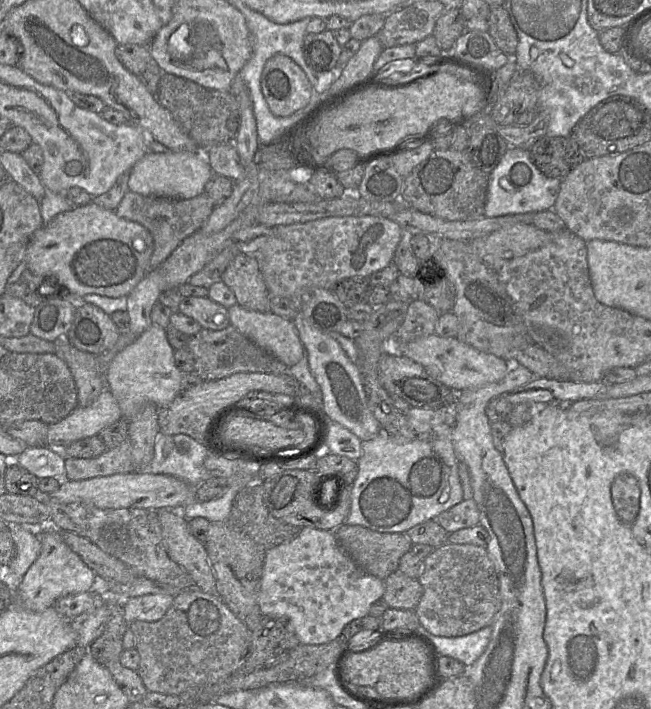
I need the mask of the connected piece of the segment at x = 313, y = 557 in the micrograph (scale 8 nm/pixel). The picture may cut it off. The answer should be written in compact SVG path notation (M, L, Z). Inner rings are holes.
M302 527L299 535L289 542L280 544L265 552L265 562L261 578L261 586L258 597L258 604L265 617L286 618L293 626L295 634L301 644L319 645L334 640L339 640L343 628L351 621L369 614L372 604L382 599L385 591L384 580L368 574L351 559L345 549L339 543L334 531L320 530L317 528Z

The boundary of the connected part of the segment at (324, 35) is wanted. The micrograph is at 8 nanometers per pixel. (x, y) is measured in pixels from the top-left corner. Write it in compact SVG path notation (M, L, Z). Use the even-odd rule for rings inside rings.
M333 31L307 34L304 38L303 53L307 64L318 72L330 71L337 66L343 47L334 37Z

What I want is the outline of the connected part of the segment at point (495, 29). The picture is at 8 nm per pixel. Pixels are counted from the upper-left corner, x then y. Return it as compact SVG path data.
M491 7L488 33L501 51L514 56L518 45L518 35L508 11L503 7Z

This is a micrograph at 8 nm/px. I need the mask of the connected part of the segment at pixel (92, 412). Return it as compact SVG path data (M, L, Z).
M105 388L98 397L88 406L77 406L67 417L55 424L48 424L47 446L62 450L70 443L83 438L98 435L105 427L122 419L119 404L112 392Z

